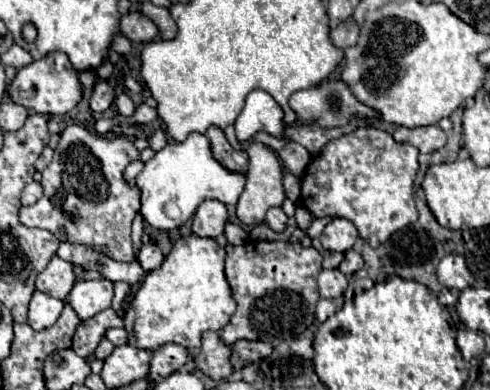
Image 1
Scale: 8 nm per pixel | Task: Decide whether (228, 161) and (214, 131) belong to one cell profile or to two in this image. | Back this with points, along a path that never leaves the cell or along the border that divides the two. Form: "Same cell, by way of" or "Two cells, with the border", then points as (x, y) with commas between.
Same cell, by way of (225, 156)

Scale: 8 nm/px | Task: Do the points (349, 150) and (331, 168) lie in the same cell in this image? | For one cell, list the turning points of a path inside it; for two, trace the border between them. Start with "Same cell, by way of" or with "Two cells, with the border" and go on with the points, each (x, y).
Same cell, by way of (332, 157)

